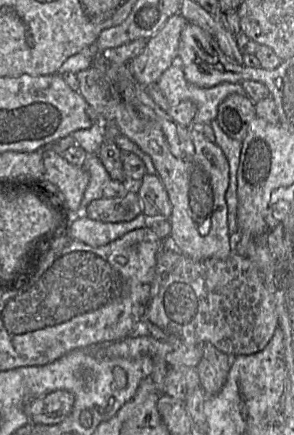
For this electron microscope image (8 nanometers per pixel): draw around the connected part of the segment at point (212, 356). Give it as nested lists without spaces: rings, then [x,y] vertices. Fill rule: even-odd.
[[[204,343],[203,348],[202,359],[195,368],[199,374],[200,386],[208,396],[213,396],[225,385],[232,359],[236,356],[218,350],[212,343]]]

